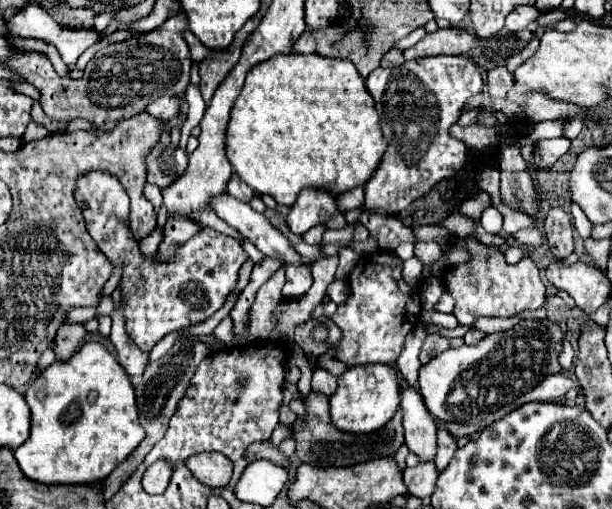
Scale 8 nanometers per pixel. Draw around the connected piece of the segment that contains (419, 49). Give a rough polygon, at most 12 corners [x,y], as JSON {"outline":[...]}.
{"outline":[[537,21],[521,33],[491,37],[455,25],[427,33],[405,49],[407,61],[467,55],[483,71],[505,65],[535,37]]}

